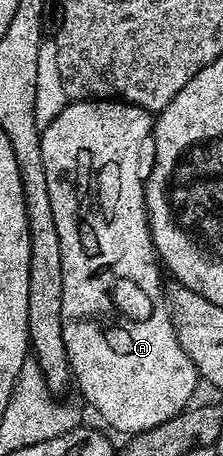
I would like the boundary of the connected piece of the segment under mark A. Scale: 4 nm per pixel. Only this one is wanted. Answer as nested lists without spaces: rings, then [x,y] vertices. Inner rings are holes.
[[[91,99],[88,101],[70,101],[64,107],[64,111],[60,111],[60,115],[56,115],[56,119],[52,119],[52,123],[48,123],[48,127],[41,130],[42,135],[42,154],[44,155],[44,175],[48,175],[48,199],[52,199],[52,215],[56,218],[56,232],[60,235],[60,263],[64,263],[64,300],[60,310],[60,323],[64,327],[64,347],[68,351],[68,363],[70,364],[70,372],[72,374],[73,384],[78,385],[78,389],[82,392],[82,397],[115,429],[118,433],[126,433],[125,435],[133,435],[135,433],[143,433],[152,427],[160,427],[160,423],[168,423],[168,419],[175,417],[177,413],[182,412],[195,400],[194,392],[200,386],[200,378],[198,376],[198,368],[194,366],[192,359],[188,357],[184,351],[184,347],[180,347],[180,343],[174,335],[174,319],[170,316],[170,307],[166,299],[166,290],[164,288],[164,280],[162,281],[162,273],[164,277],[164,269],[158,259],[158,251],[154,246],[154,240],[150,234],[150,220],[146,214],[146,182],[144,180],[144,165],[138,162],[138,152],[142,149],[142,144],[149,142],[152,137],[155,118],[149,109],[142,109],[138,105],[129,104],[121,99]]]

